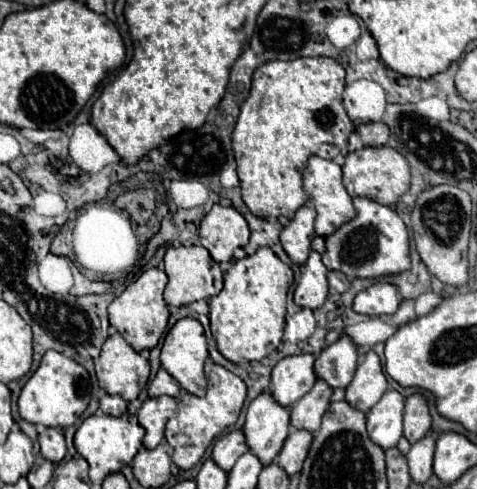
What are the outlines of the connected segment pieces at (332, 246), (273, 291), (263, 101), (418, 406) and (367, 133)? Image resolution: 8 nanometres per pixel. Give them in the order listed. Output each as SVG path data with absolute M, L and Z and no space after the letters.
M353 198L357 216L343 224L337 232L327 236L327 250L323 264L333 270L341 270L347 276L379 278L385 274L397 274L409 268L409 234L399 214L371 198Z
M259 248L253 256L231 264L223 290L208 301L211 334L217 340L217 350L229 362L263 360L277 350L285 326L285 300L293 282L293 270L271 248Z
M325 56L295 58L289 62L269 60L253 72L251 92L247 100L241 104L241 114L231 134L243 202L247 204L253 216L293 218L297 208L305 206L305 202L309 200L309 196L301 190L301 172L307 164L307 158L311 154L319 158L335 158L337 154L345 154L349 134L355 130L355 126L343 108L343 88L343 66L337 60Z
M417 392L405 400L405 422L403 422L403 436L413 444L425 436L431 428L431 414L427 400Z
M367 122L357 128L365 146L385 146L389 142L389 128L383 122Z

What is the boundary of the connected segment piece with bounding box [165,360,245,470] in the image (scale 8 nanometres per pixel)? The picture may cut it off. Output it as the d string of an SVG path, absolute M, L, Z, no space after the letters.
M207 360L205 364L205 376L207 376L207 394L203 398L197 398L193 394L181 392L181 396L177 398L177 414L166 424L165 439L175 450L173 462L181 470L193 468L201 460L209 444L215 440L215 436L219 436L225 428L235 424L245 402L245 382L239 376L231 374L219 364L213 364L211 360Z

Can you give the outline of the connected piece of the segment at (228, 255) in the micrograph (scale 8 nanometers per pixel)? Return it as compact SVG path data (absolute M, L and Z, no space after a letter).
M215 204L211 208L211 212L201 220L201 226L199 226L199 240L201 244L209 250L211 258L215 262L225 262L225 260L231 260L233 258L233 252L235 248L243 248L247 242L249 242L249 226L245 222L245 218L233 208L225 208L221 204Z

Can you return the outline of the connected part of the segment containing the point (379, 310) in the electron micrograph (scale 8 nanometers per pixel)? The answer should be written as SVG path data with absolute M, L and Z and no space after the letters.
M375 282L371 288L359 292L353 300L353 310L359 314L381 316L381 314L395 314L399 308L401 296L399 288L389 282Z

